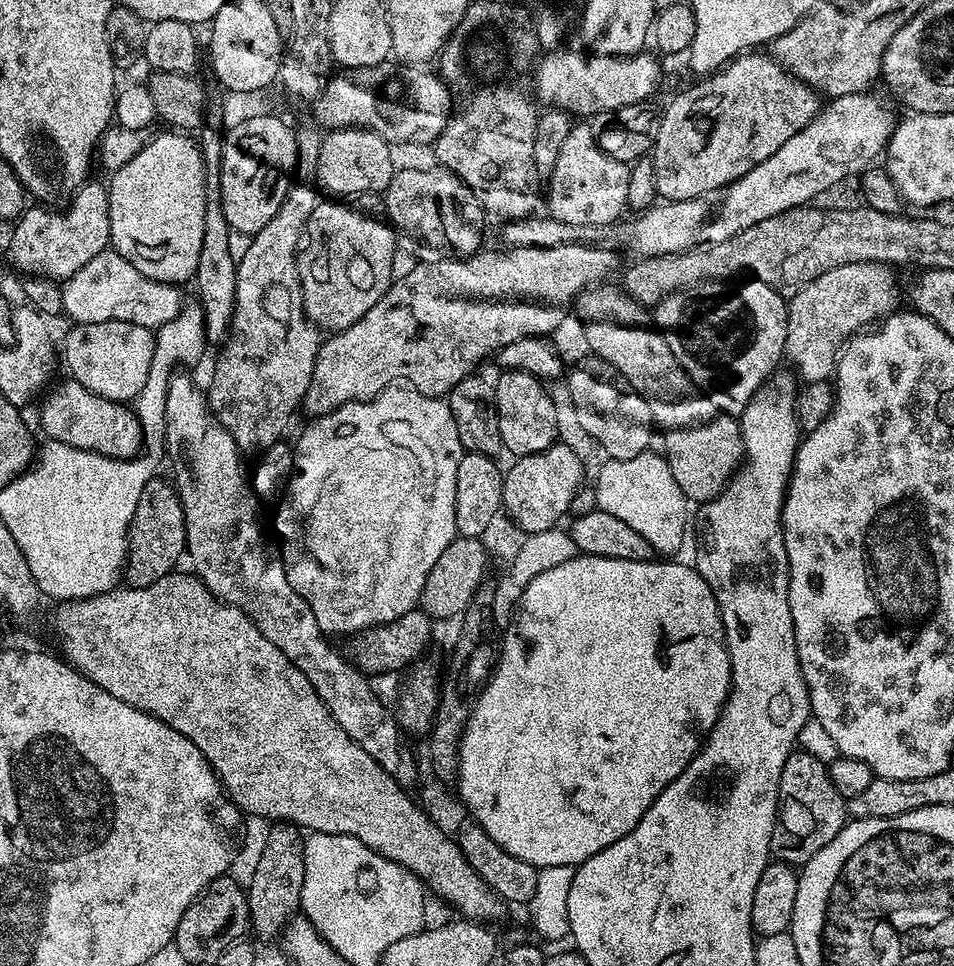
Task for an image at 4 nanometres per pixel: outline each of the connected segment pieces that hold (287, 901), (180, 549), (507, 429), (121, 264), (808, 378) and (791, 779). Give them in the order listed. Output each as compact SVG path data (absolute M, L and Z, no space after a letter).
M276 822L264 836L252 881L246 884L252 930L257 937L272 940L281 935L288 921L297 915L304 881L304 842L301 829L295 824Z
M161 478L146 482L142 498L134 510L132 525L128 528L128 554L126 557L126 580L134 588L145 588L158 578L166 578L177 567L186 552L188 539L184 525L184 507L180 493L171 483Z
M504 370L499 374L501 376L494 380L494 391L501 445L505 449L509 448L516 458L545 452L557 443L556 431L560 428L560 416L556 413L551 394L544 389L547 387L537 376L528 372Z
M105 250L90 258L90 262L86 262L78 274L63 281L60 301L64 307L63 315L69 316L73 325L117 320L155 330L179 314L182 307L180 292L181 289L175 284L163 284L146 278L146 274L138 274L138 270L134 270L126 258L114 250Z
M875 260L843 264L834 270L826 270L826 274L814 278L814 282L791 296L788 300L788 337L784 354L801 381L813 384L828 380L835 373L837 359L849 339L897 311L900 292L896 289L896 276L892 272L895 271L889 265L878 264Z
M793 751L792 755L786 758L786 766L782 766L778 819L776 829L772 831L771 855L777 861L793 866L803 866L807 860L814 858L814 854L818 854L818 850L822 850L826 842L833 840L844 829L846 823L846 801L840 797L838 790L834 790L830 782L828 764L808 752L800 751Z

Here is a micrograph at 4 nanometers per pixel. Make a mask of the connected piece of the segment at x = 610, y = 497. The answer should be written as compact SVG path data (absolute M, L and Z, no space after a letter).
M649 450L638 454L638 458L626 458L625 460L603 461L604 465L600 468L600 484L598 483L598 508L601 512L614 514L630 530L638 530L646 542L650 542L653 553L676 552L684 544L684 531L688 528L688 508L690 502L682 494L678 482L674 482L674 474L670 474L670 466L663 455Z

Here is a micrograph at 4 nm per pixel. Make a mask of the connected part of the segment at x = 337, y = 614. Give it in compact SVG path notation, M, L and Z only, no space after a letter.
M389 386L380 392L372 400L361 400L350 404L344 404L338 410L334 410L325 416L317 416L304 428L304 433L297 440L294 440L294 451L292 454L292 475L288 478L286 491L283 493L284 508L280 508L276 512L276 532L280 535L278 539L278 547L281 556L284 557L284 569L286 570L286 578L290 578L290 586L292 589L305 600L310 606L310 610L314 610L314 618L318 618L318 626L329 637L332 636L348 636L353 634L363 634L367 628L376 628L380 624L389 624L398 618L402 618L402 614L413 611L420 603L420 595L424 592L424 587L428 581L430 570L434 570L434 561L442 550L446 550L446 546L450 546L450 542L456 539L458 533L456 530L456 519L454 518L454 486L458 482L458 462L464 456L464 447L458 438L458 426L454 422L454 414L450 410L447 399L439 396L427 396L416 391L411 386Z

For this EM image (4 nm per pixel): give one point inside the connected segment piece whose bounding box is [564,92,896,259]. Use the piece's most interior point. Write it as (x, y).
(842, 140)

